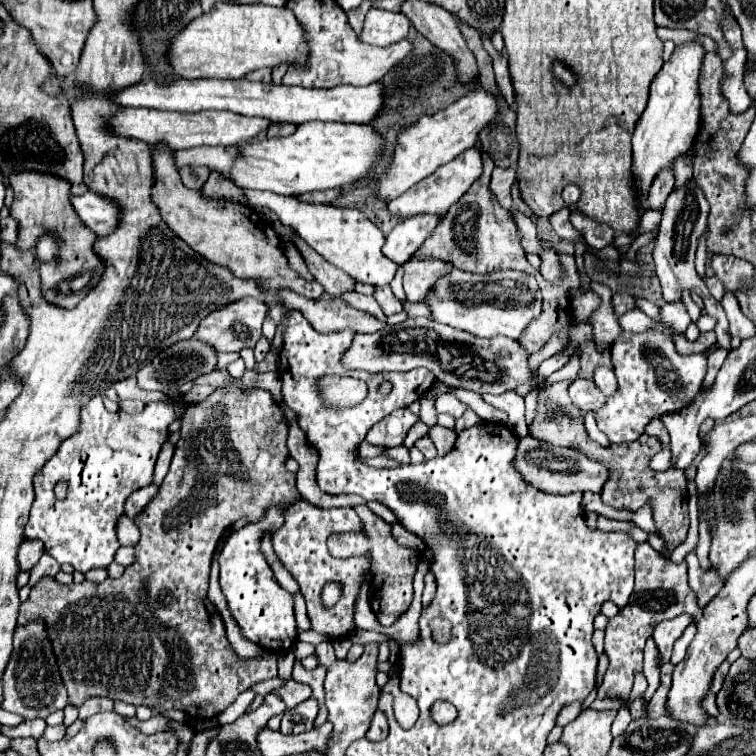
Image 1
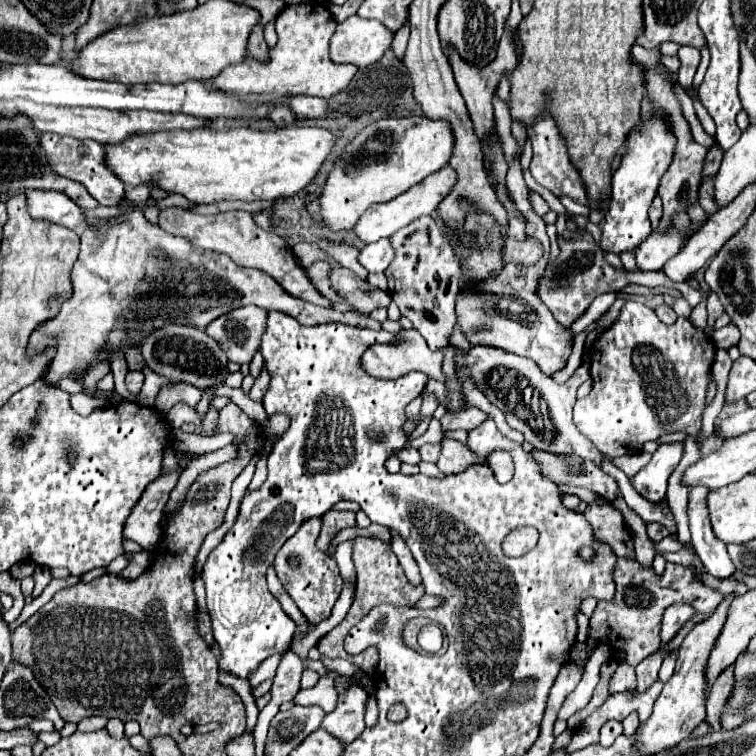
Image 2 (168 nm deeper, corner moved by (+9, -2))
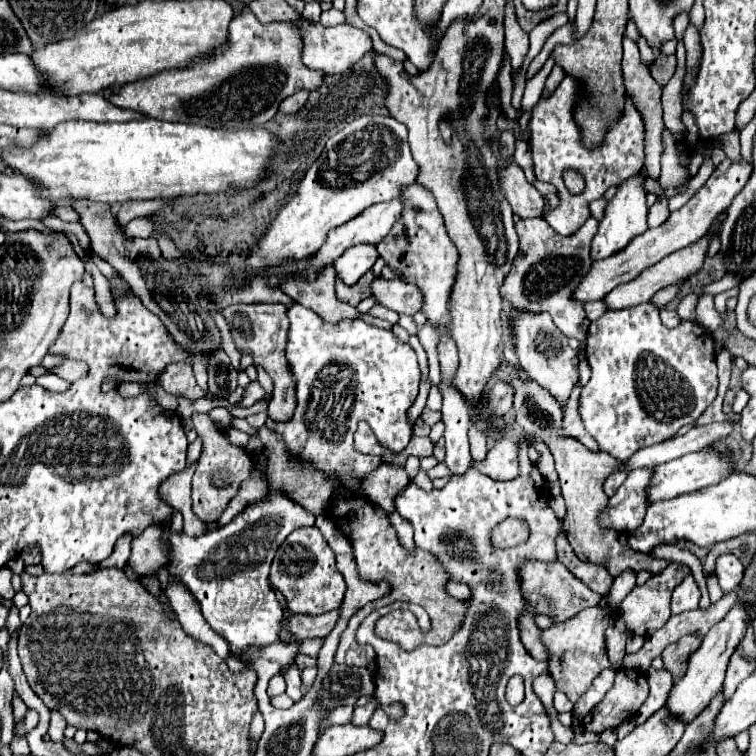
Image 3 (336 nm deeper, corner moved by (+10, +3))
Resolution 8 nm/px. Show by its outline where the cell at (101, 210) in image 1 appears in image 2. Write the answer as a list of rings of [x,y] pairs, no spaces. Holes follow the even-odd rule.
[[[25,190],[25,196],[29,202],[29,214],[33,218],[49,220],[71,230],[77,230],[81,224],[85,224],[83,210],[63,192]]]

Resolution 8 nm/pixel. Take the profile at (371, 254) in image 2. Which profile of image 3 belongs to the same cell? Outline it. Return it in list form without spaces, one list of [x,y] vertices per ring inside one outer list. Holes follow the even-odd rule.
[[[354,245],[350,249],[346,249],[336,261],[334,261],[334,271],[336,277],[352,287],[358,277],[362,277],[378,259],[378,251],[376,245]]]

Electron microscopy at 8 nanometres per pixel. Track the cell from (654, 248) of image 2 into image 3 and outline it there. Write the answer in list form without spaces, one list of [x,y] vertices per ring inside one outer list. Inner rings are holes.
[[[726,159],[724,163],[720,163],[714,173],[710,175],[710,179],[706,181],[706,185],[678,211],[674,211],[670,215],[670,219],[666,223],[662,223],[656,229],[648,229],[642,235],[638,235],[630,247],[626,247],[624,251],[618,251],[616,255],[612,255],[610,259],[602,259],[592,263],[590,271],[582,277],[582,281],[578,283],[578,287],[574,289],[574,299],[580,303],[588,303],[588,301],[600,301],[604,299],[614,287],[632,281],[636,275],[640,275],[646,267],[658,263],[660,259],[664,259],[666,255],[684,249],[692,243],[696,243],[698,239],[706,237],[706,233],[710,231],[714,219],[730,207],[732,199],[742,191],[742,187],[746,185],[746,179],[750,179],[752,175],[752,167],[742,159],[742,163],[732,163],[730,159]]]

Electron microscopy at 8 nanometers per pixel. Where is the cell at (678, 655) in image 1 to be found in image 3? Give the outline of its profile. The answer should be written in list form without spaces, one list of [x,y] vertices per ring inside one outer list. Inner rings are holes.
[[[648,669],[648,685],[650,685],[650,697],[646,699],[646,703],[638,709],[636,717],[634,717],[634,725],[642,725],[650,715],[654,715],[658,709],[664,707],[664,703],[668,701],[668,693],[672,689],[672,677],[666,669]]]

